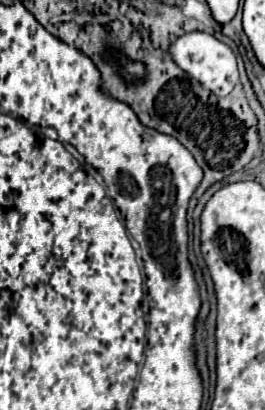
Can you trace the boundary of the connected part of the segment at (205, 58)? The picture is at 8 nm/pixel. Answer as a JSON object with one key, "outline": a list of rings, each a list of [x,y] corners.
{"outline":[[[196,31],[196,33],[188,33],[176,39],[176,43],[172,45],[172,59],[176,59],[176,63],[188,75],[198,79],[206,89],[210,89],[216,95],[228,95],[238,83],[238,61],[236,61],[234,51],[210,33]]]}

